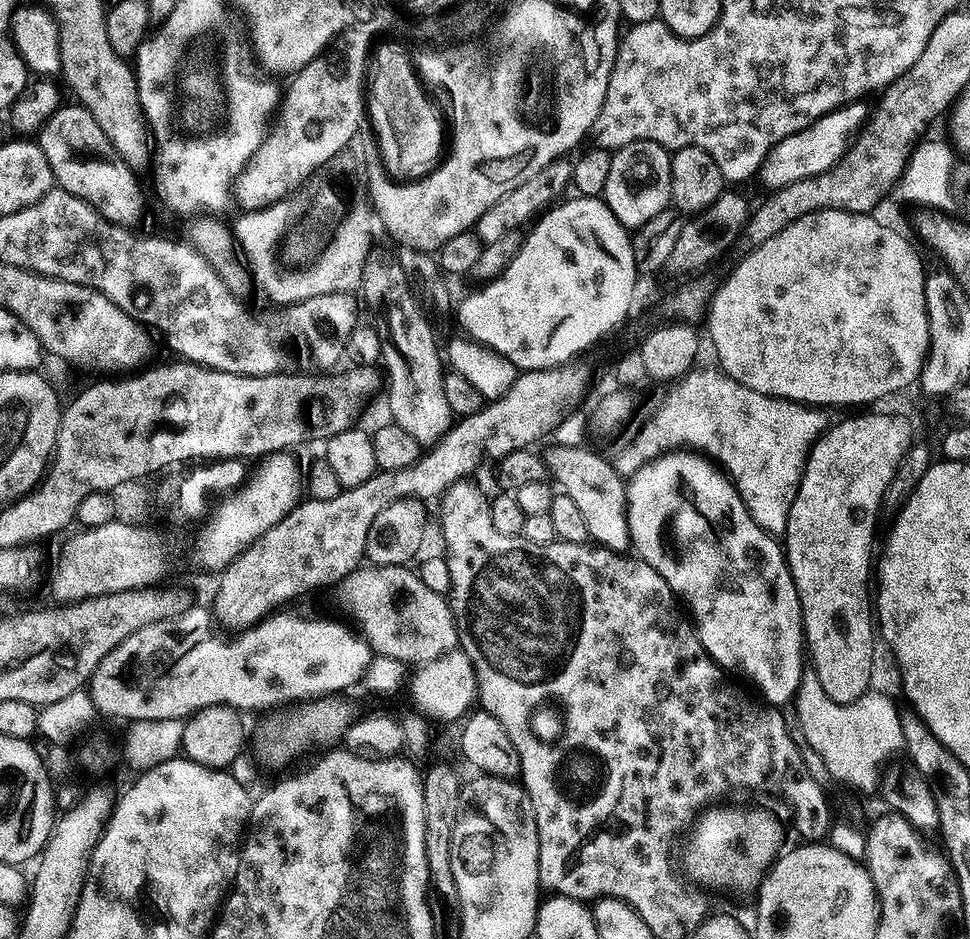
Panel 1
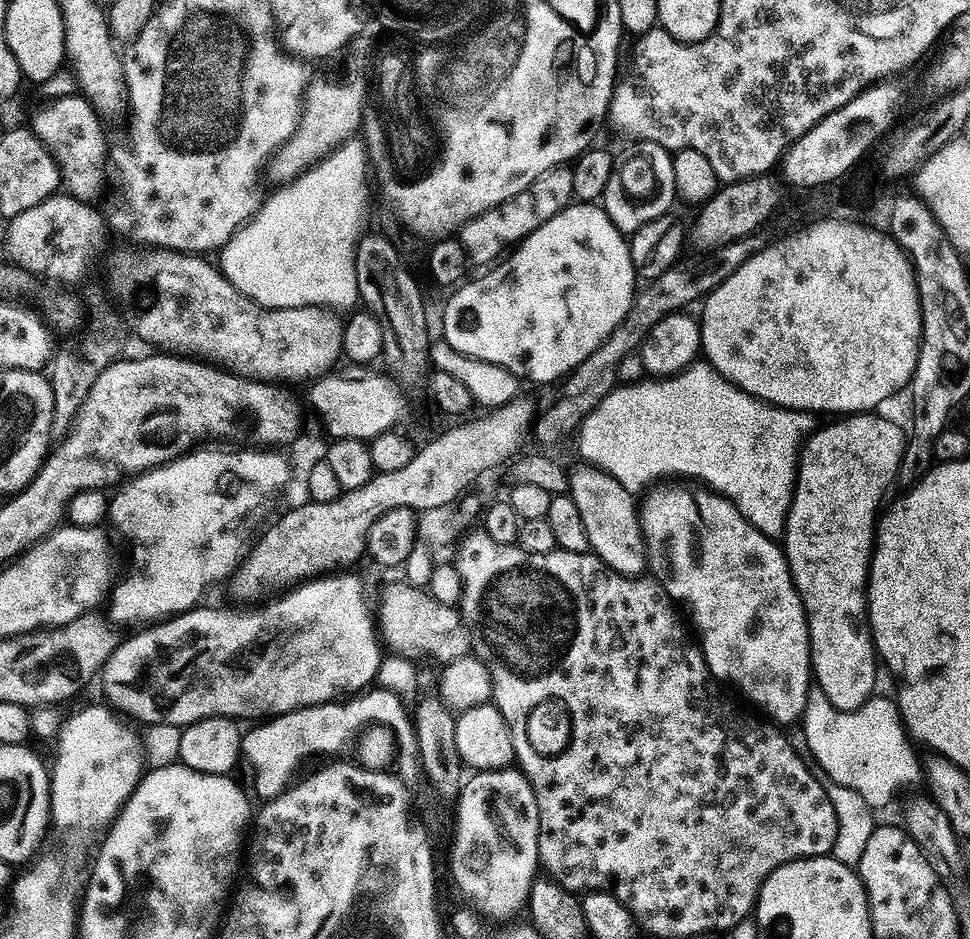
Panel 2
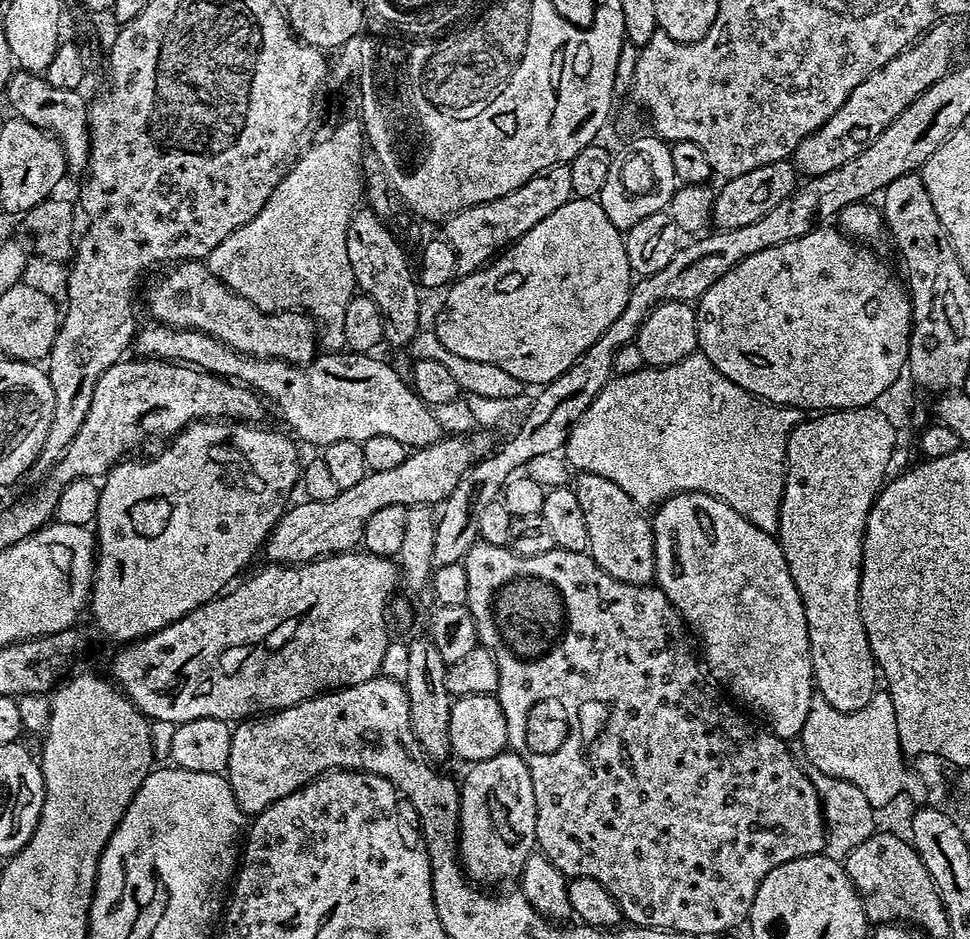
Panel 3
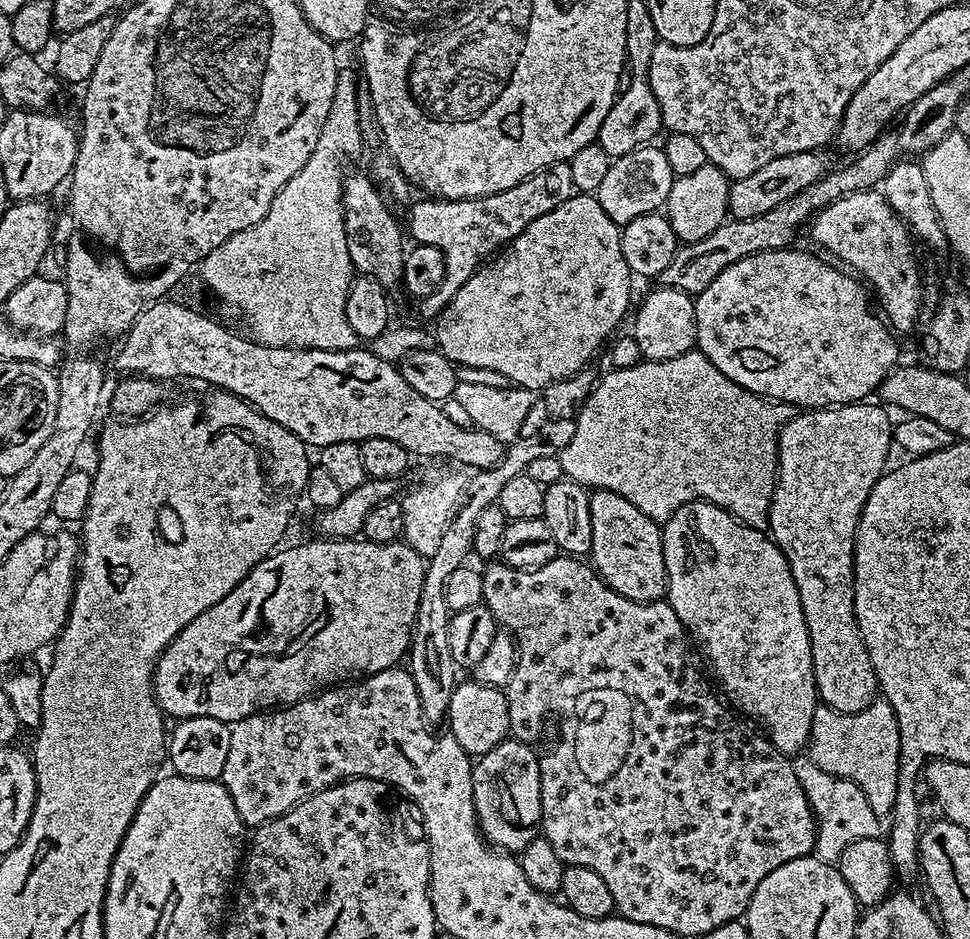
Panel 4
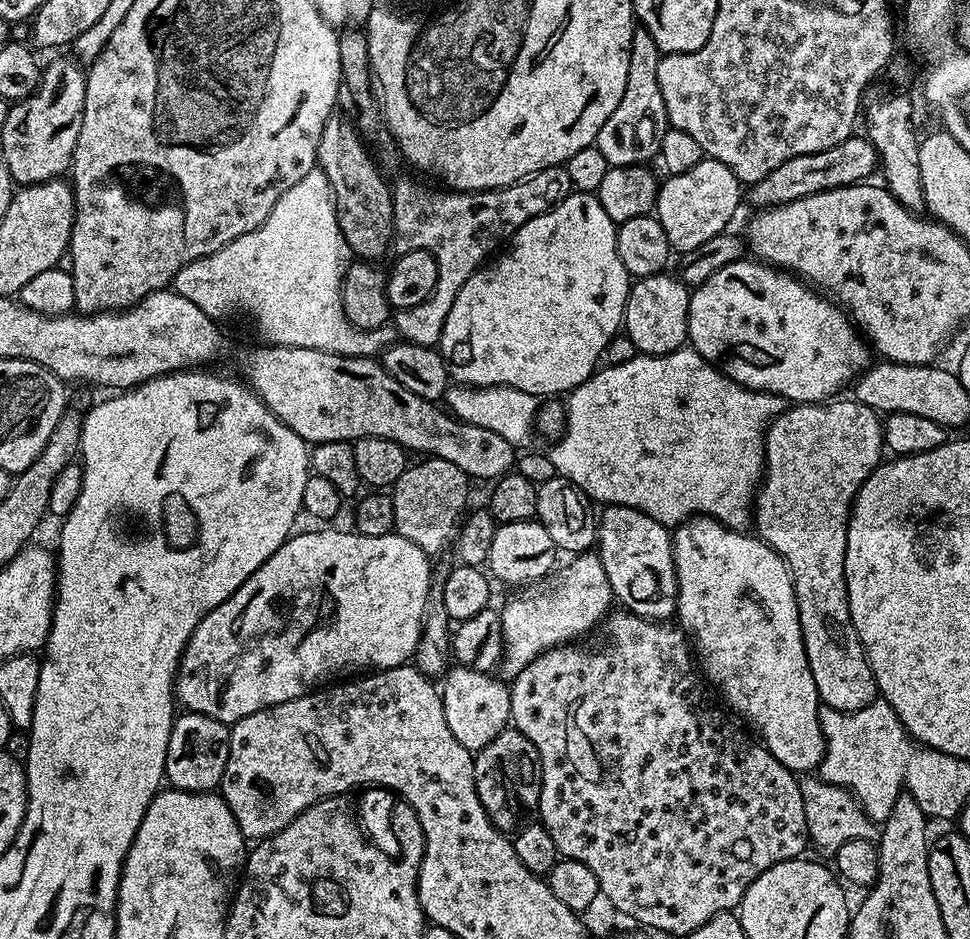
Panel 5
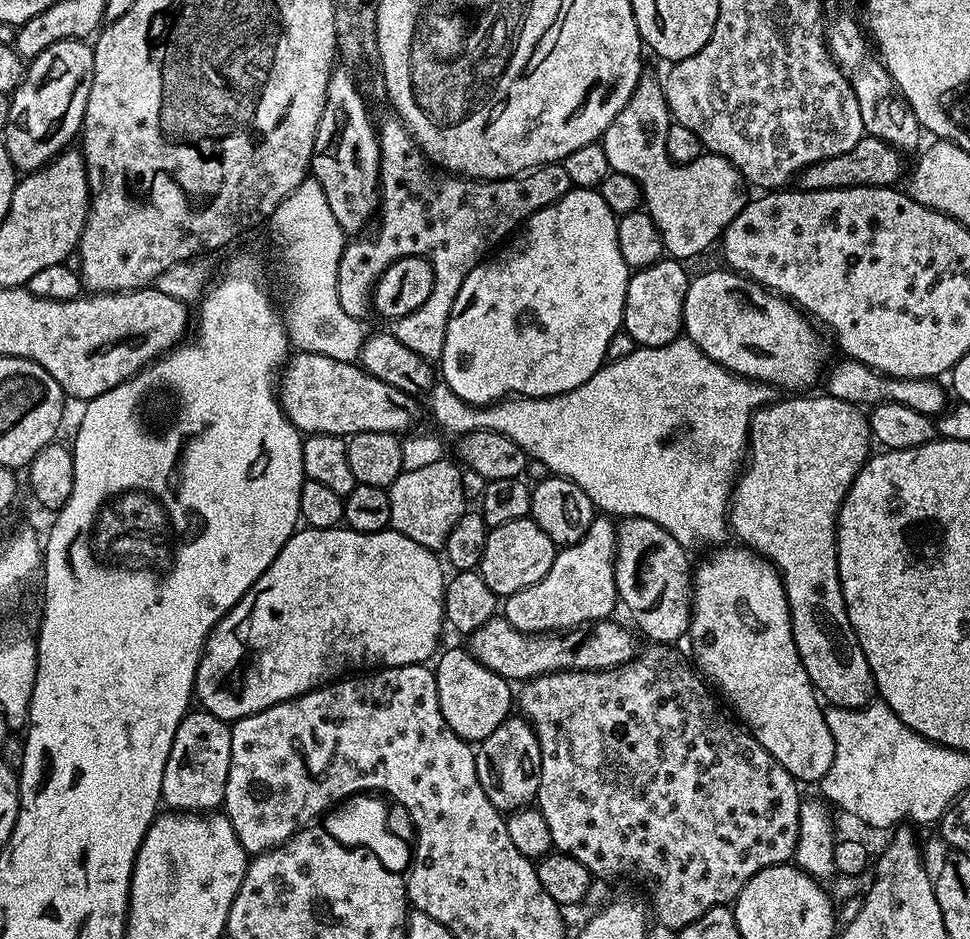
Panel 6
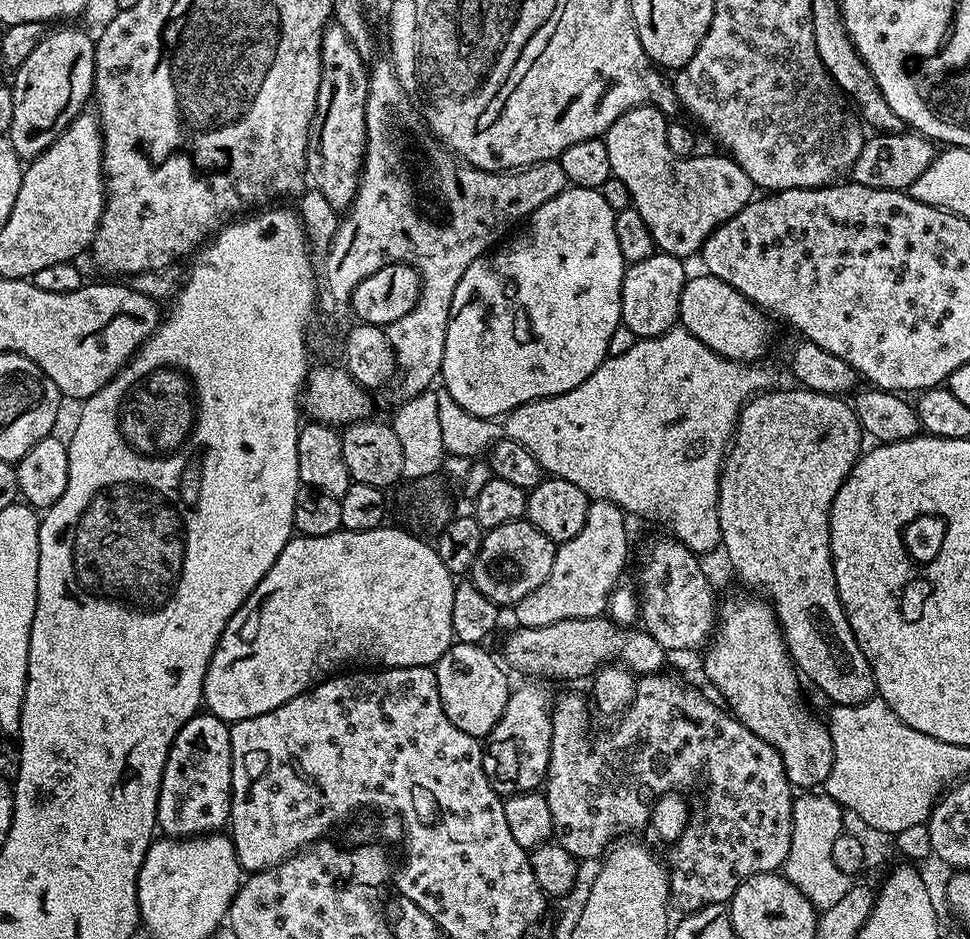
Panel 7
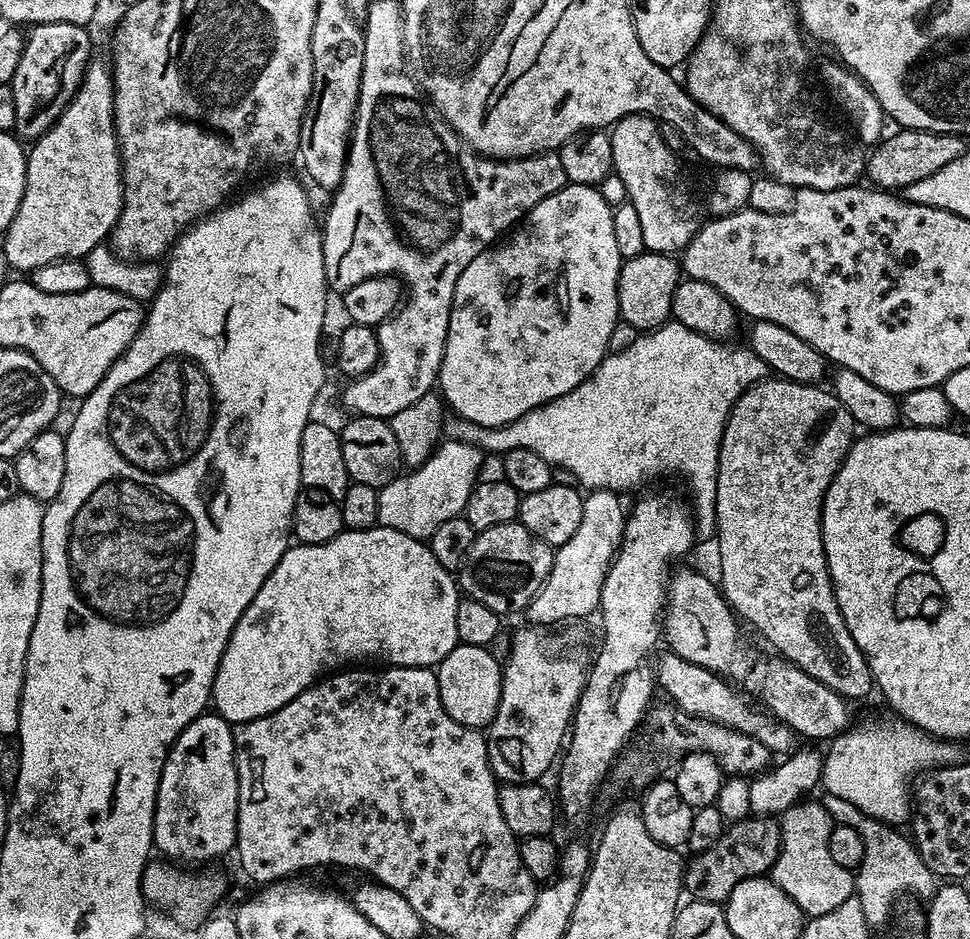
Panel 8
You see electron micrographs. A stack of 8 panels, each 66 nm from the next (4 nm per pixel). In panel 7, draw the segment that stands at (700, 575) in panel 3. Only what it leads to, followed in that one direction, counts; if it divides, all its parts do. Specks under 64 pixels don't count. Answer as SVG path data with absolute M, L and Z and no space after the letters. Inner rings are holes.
M744 595L748 596L732 596L719 605L718 635L707 645L704 672L720 691L727 711L778 750L793 789L815 789L823 785L834 762L832 735L823 719L815 720L800 705L801 677L788 655L772 605L759 595Z

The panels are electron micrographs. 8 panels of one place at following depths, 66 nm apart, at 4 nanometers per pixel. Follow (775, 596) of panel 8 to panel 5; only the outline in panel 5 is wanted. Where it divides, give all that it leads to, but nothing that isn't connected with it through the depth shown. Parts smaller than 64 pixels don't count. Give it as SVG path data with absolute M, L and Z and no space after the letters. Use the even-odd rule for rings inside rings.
M844 398L789 406L769 424L764 438L764 478L754 505L754 532L784 559L792 575L806 658L821 701L839 712L857 712L877 699L878 689L872 667L850 618L846 586L846 534L858 490L882 463L883 456L880 455L885 455L886 445L881 413L870 406L862 406L854 399L840 399Z

